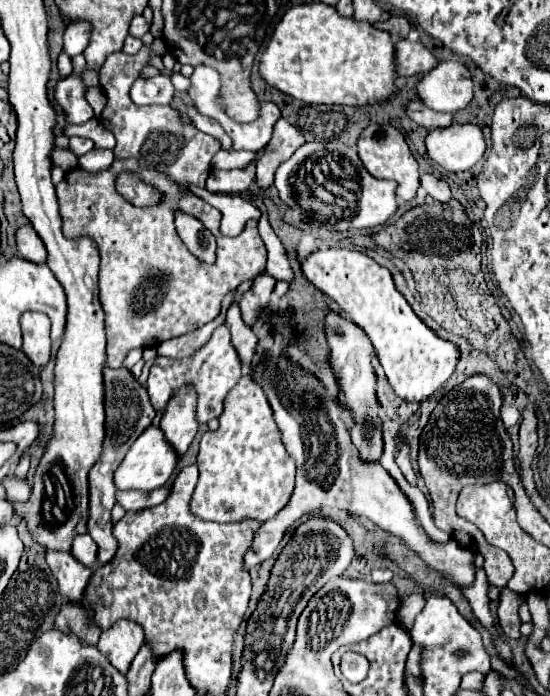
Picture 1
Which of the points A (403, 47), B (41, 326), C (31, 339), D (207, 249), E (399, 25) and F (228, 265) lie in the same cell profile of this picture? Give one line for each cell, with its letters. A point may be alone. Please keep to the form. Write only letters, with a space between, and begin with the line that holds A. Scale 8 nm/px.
A
B C
D
E
F

